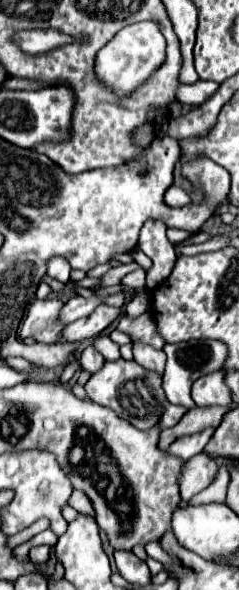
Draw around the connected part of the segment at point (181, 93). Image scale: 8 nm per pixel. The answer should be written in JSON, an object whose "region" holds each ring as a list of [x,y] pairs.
{"region":[[[197,80],[195,84],[181,84],[177,90],[177,100],[181,104],[199,106],[209,99],[219,88],[219,84],[213,81]]]}

